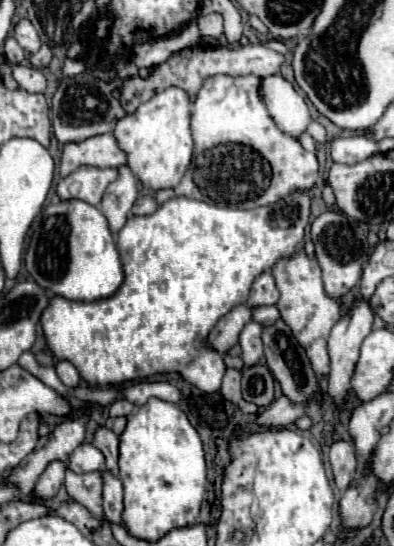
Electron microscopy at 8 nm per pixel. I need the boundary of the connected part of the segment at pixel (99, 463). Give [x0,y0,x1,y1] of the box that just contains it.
[68,444,104,472]

